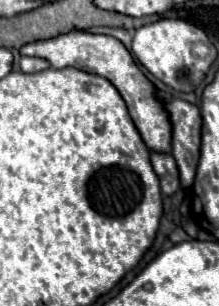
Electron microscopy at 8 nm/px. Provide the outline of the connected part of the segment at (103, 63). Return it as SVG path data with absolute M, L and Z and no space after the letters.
M71 30L71 32L59 34L55 38L29 42L29 44L21 46L19 52L21 52L21 56L45 58L45 60L51 62L53 68L71 66L71 68L107 78L123 96L123 100L129 108L129 116L131 116L133 124L137 126L147 148L153 150L153 152L159 152L159 154L171 154L173 128L169 124L169 116L165 116L165 108L161 108L161 104L157 104L157 100L153 100L153 88L155 86L139 70L133 56L129 54L129 50L117 38L107 36L107 34L91 34L91 32L83 32L83 30Z

